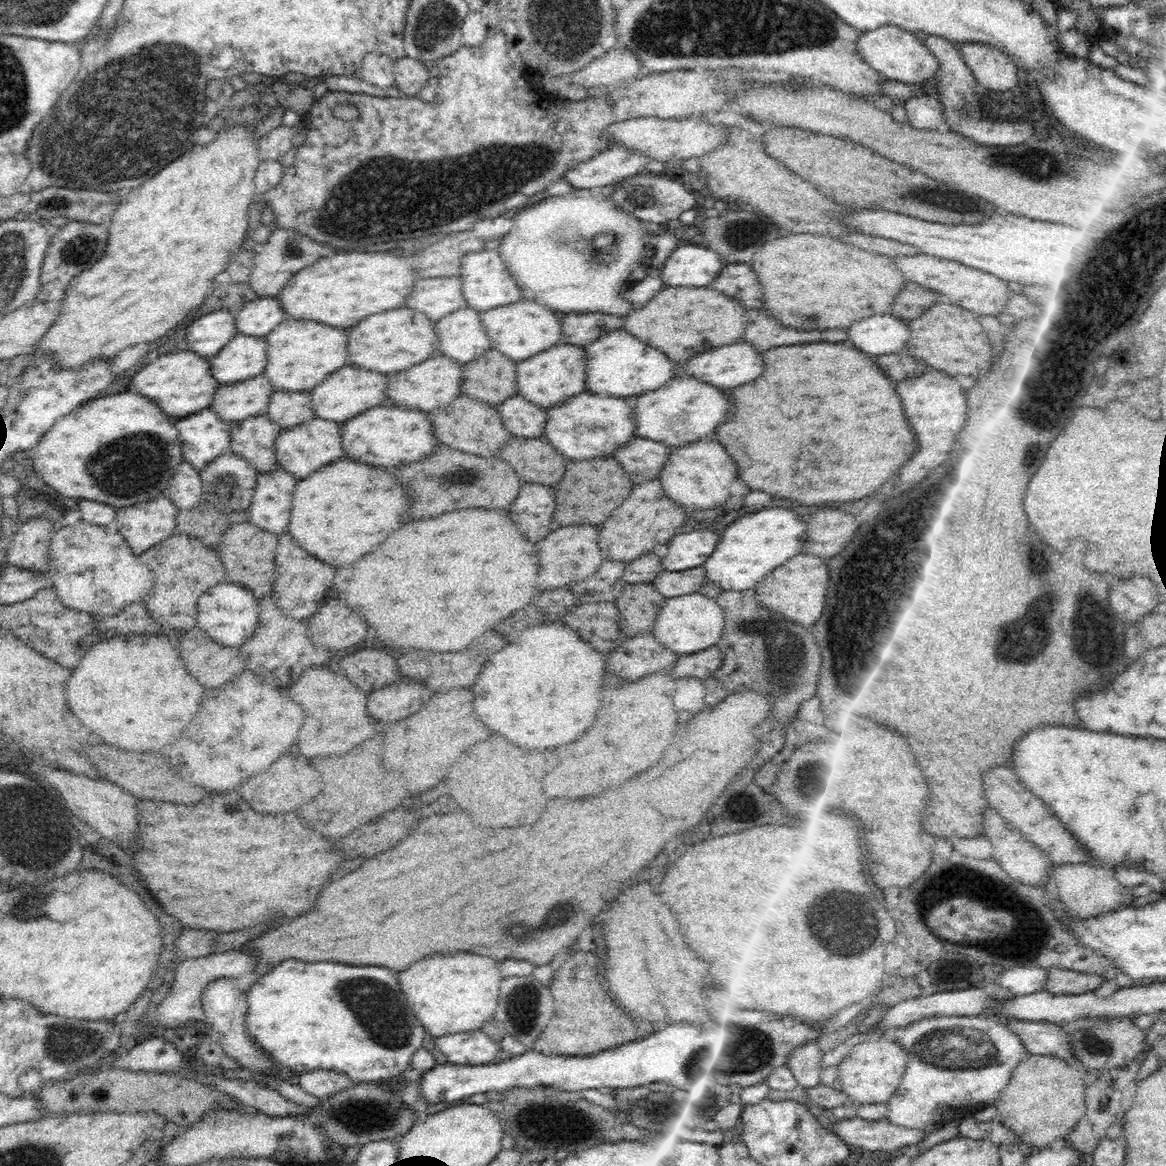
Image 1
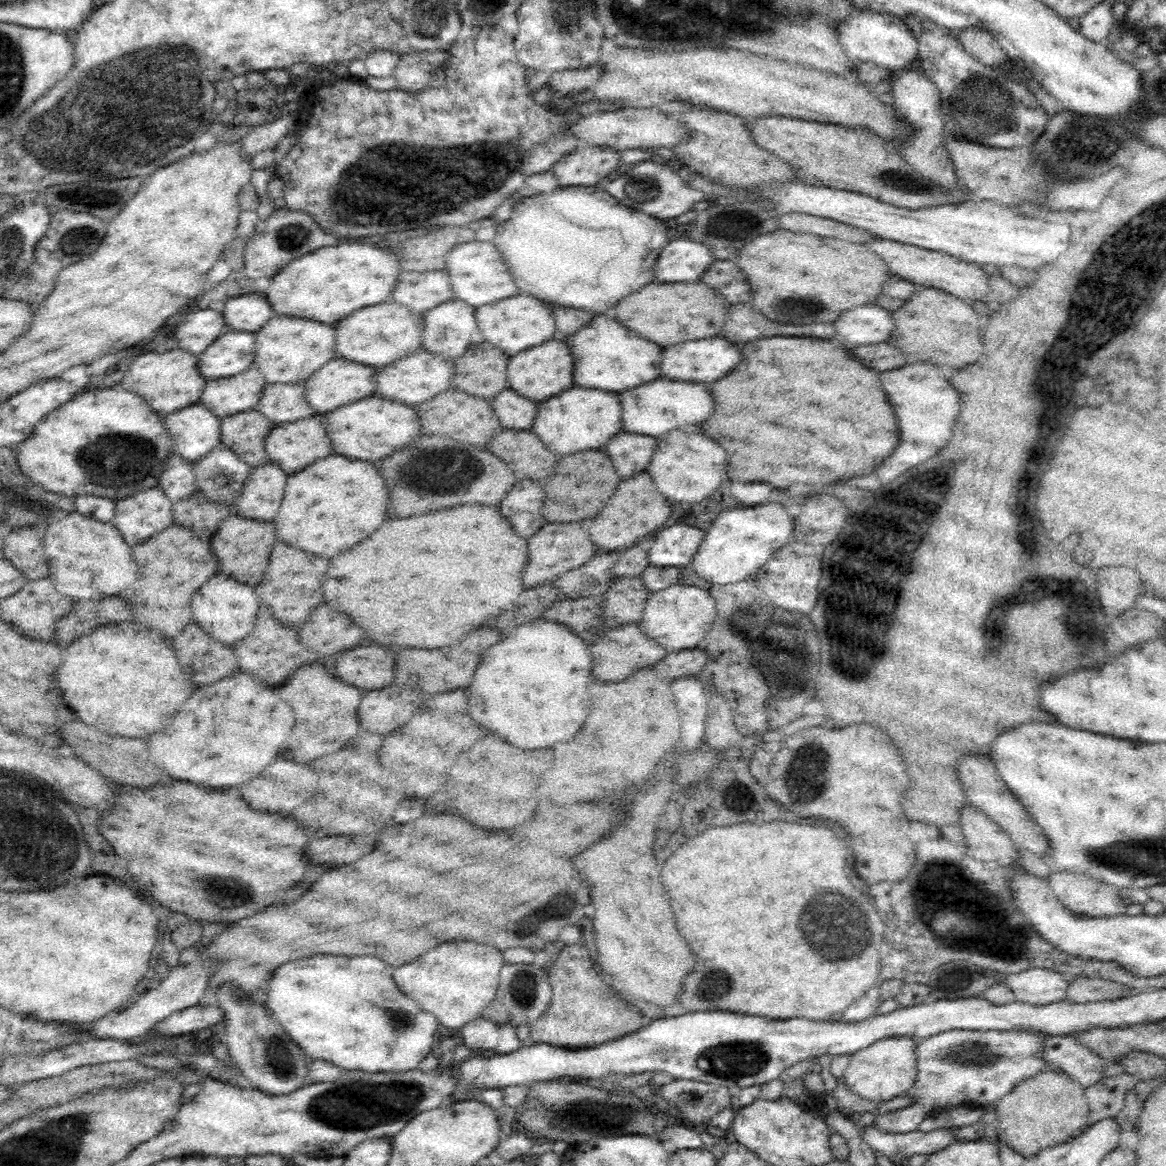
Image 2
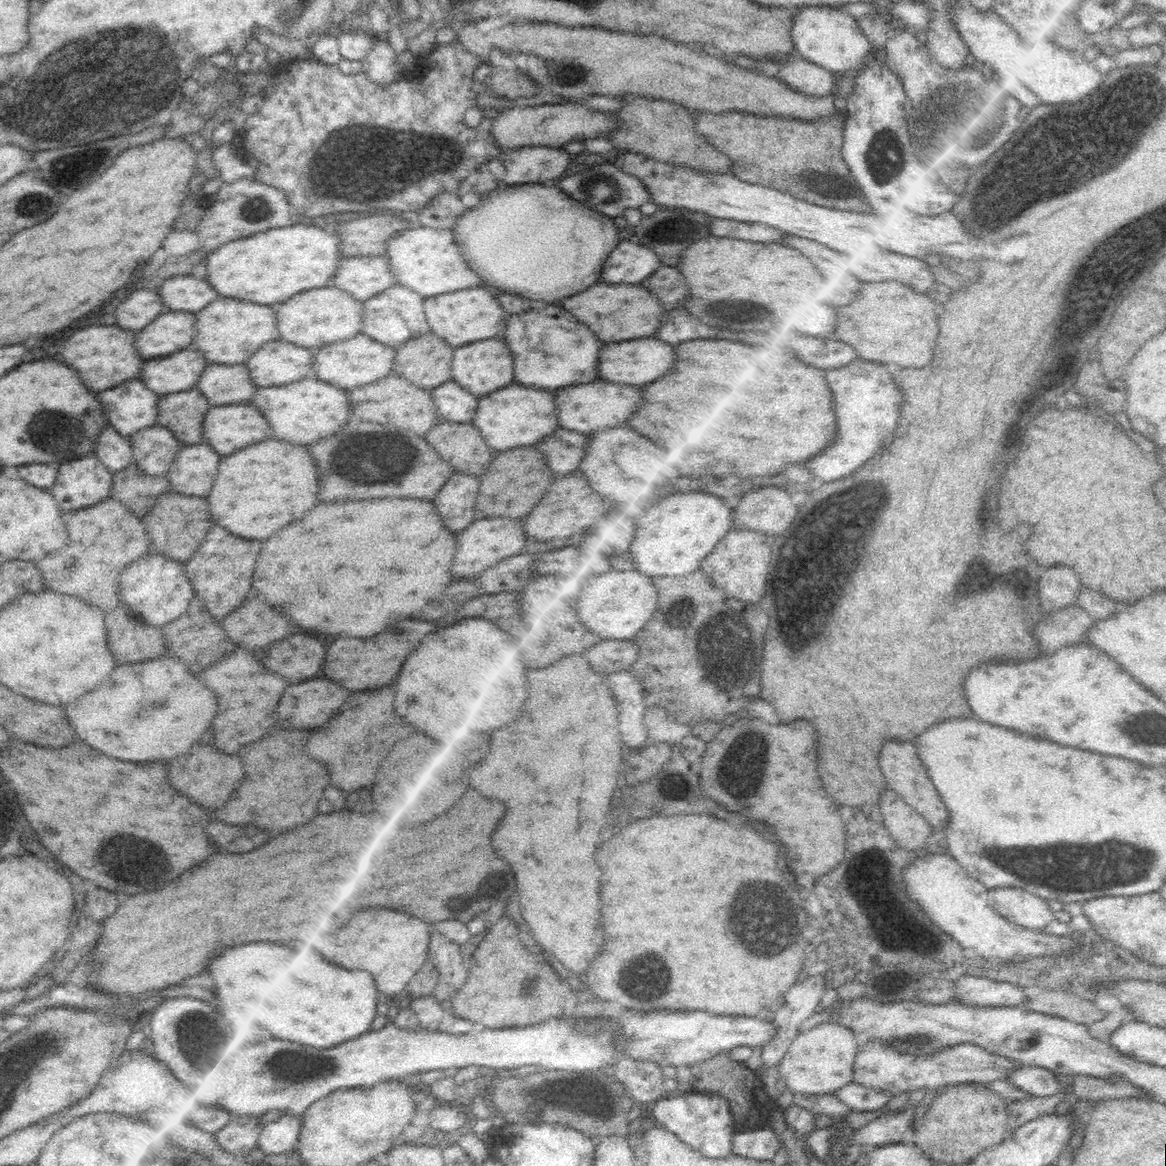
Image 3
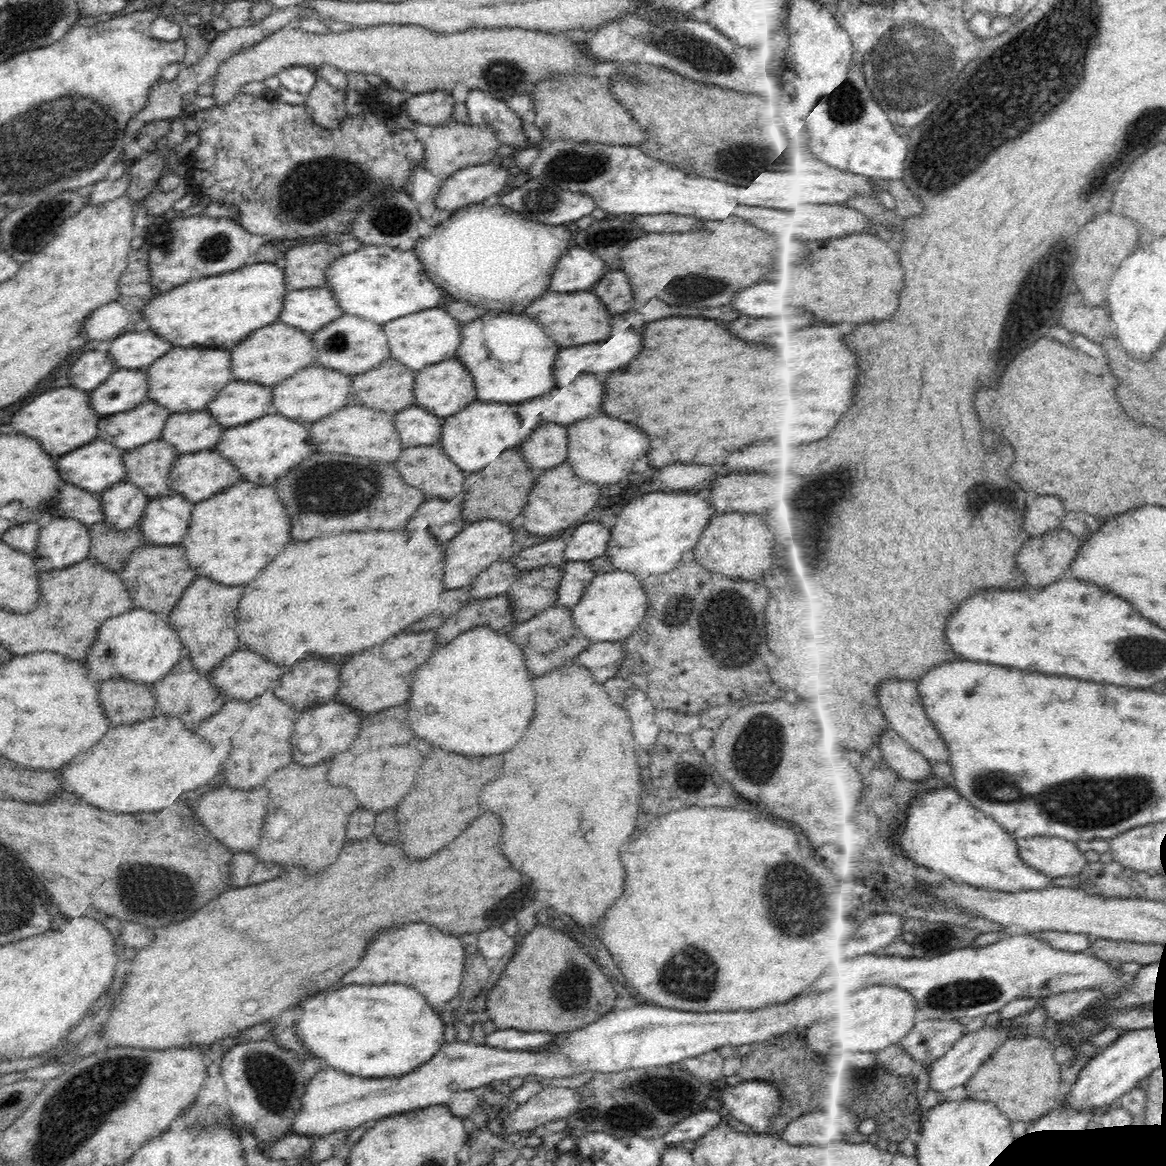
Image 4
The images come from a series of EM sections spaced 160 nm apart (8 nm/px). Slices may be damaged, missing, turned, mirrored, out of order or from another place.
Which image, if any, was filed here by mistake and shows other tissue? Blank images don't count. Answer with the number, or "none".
none

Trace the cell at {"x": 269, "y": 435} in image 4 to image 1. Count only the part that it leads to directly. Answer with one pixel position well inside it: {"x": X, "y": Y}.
{"x": 384, "y": 437}

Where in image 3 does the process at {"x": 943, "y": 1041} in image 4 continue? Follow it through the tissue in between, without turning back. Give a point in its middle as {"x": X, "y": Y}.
{"x": 859, "y": 1099}

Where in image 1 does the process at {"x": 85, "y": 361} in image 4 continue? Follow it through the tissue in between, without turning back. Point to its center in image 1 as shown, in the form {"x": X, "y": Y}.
{"x": 208, "y": 336}

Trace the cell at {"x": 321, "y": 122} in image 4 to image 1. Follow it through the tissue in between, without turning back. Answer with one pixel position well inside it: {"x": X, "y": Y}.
{"x": 411, "y": 75}

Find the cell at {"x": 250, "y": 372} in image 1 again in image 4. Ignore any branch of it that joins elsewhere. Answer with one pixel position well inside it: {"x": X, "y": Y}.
{"x": 127, "y": 388}

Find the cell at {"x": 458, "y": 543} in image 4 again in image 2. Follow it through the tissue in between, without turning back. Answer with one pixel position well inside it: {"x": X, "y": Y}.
{"x": 558, "y": 548}

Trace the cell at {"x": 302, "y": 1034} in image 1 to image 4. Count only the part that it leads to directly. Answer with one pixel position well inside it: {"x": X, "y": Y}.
{"x": 371, "y": 1032}

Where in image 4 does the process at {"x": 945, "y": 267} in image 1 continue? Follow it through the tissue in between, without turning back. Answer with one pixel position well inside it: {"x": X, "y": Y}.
{"x": 812, "y": 223}

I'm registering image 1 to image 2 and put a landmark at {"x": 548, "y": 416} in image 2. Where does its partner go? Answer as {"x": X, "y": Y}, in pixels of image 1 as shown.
{"x": 545, "y": 423}

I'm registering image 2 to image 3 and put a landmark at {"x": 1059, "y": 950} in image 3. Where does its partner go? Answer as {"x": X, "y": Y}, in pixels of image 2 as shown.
{"x": 1126, "y": 939}

